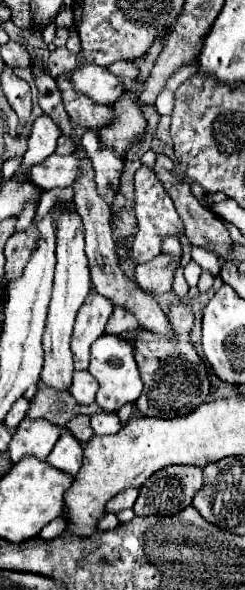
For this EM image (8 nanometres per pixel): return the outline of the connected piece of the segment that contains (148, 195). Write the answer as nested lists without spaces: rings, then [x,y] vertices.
[[[141,166],[139,172],[135,174],[135,212],[137,212],[137,220],[139,220],[139,232],[135,234],[131,256],[137,262],[149,262],[161,252],[163,238],[167,234],[177,236],[183,230],[183,224],[181,224],[181,218],[175,212],[173,200],[169,198],[169,194],[165,192],[161,182],[157,180],[155,172],[147,166]]]

